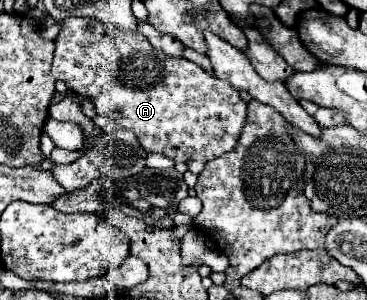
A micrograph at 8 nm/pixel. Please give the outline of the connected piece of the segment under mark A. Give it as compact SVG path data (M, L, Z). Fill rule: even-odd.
M64 18L60 22L60 34L56 36L54 44L56 52L52 62L52 76L66 82L72 92L90 96L98 114L108 116L122 128L132 130L146 152L164 154L174 162L208 162L236 146L246 118L246 102L230 82L216 78L202 66L182 56L166 56L164 50L156 50L148 38L136 30L116 30L114 26L104 26L92 18Z

